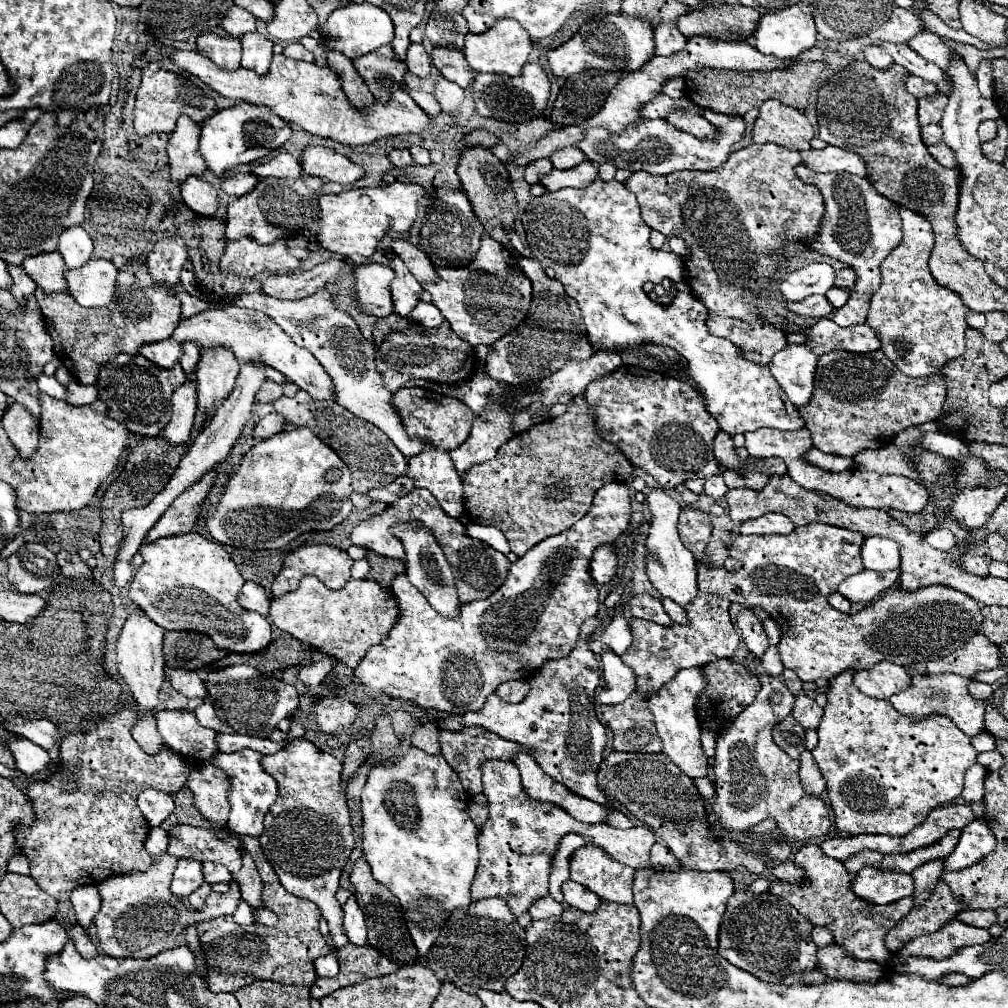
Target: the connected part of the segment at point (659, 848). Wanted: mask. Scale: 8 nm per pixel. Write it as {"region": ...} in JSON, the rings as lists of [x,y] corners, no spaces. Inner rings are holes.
{"region":[[[655,843],[651,849],[651,865],[655,869],[665,869],[665,871],[681,871],[681,865],[677,865],[677,859],[673,857],[671,851],[667,855],[667,847],[663,843]]]}

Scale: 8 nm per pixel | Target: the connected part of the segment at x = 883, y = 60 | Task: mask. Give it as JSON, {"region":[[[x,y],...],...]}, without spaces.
{"region":[[[869,47],[865,49],[865,59],[869,65],[873,65],[875,69],[889,69],[889,65],[893,65],[893,59],[889,57],[889,53],[885,53],[879,47]]]}

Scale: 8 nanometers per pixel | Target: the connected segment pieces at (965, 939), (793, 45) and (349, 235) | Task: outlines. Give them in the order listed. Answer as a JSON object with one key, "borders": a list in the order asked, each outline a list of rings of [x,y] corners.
{"borders":[[[[953,919],[953,921],[945,923],[939,931],[935,931],[931,935],[921,935],[921,937],[909,941],[901,949],[901,955],[903,957],[921,955],[921,957],[945,959],[961,947],[979,945],[989,939],[991,939],[991,935],[987,929],[977,929],[977,927],[971,927],[971,925],[965,925],[957,919]]],[[[799,5],[781,9],[771,15],[763,15],[753,35],[753,45],[775,57],[797,57],[811,49],[817,41],[815,21]]],[[[391,183],[375,189],[349,189],[339,195],[321,195],[319,207],[321,207],[321,229],[317,233],[317,241],[323,249],[339,253],[343,257],[351,255],[363,255],[371,257],[377,251],[377,243],[389,235],[393,239],[407,237],[411,227],[415,225],[419,205],[417,201],[427,197],[427,189],[415,183]]]]}

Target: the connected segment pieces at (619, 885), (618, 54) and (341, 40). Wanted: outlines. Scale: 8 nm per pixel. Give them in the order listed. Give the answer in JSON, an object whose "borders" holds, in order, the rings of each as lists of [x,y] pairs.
{"borders":[[[[587,843],[571,857],[571,879],[605,901],[633,905],[633,867],[609,859],[603,849]]],[[[601,13],[599,17],[585,23],[567,43],[549,51],[549,65],[557,77],[569,77],[577,71],[585,69],[601,69],[601,71],[625,71],[633,73],[655,57],[653,45],[653,29],[647,21],[637,17],[629,17],[623,13],[607,15]]],[[[361,3],[361,5],[347,5],[341,9],[335,9],[325,27],[323,33],[329,37],[329,47],[341,51],[343,55],[355,59],[361,57],[381,45],[389,45],[393,41],[393,21],[385,9],[373,5],[373,3]]]]}

